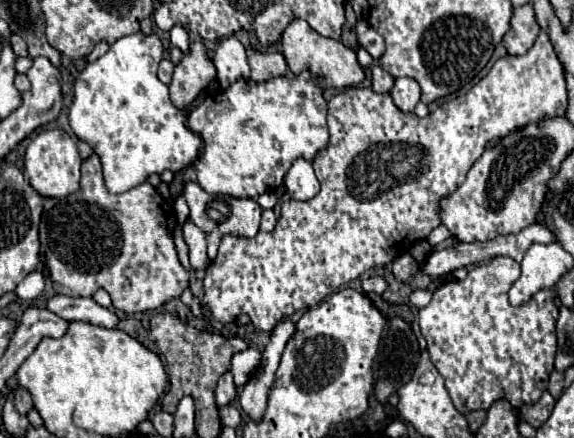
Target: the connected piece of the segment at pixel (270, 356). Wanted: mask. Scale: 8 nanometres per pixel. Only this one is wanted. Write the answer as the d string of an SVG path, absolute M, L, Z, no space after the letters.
M285 319L281 321L273 333L271 333L271 341L263 351L263 359L261 365L257 369L257 373L253 375L253 379L245 385L245 389L241 391L241 407L245 411L245 415L253 421L261 421L261 417L265 415L267 409L267 397L275 379L275 371L281 359L281 353L285 349L285 343L289 341L289 337L293 335L295 323Z

